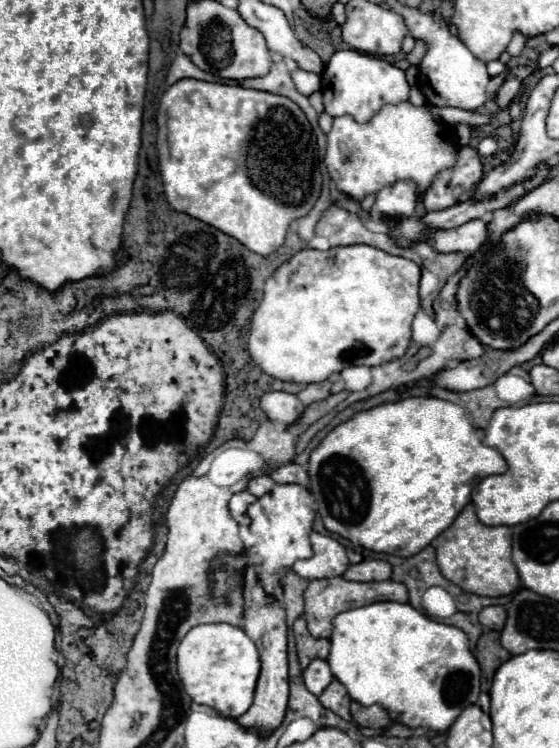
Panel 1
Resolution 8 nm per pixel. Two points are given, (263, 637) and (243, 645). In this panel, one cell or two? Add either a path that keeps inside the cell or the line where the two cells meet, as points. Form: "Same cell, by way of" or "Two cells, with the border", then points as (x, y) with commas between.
Two cells, with the border (235, 719), (245, 714), (251, 707), (251, 704), (253, 704), (261, 667), (259, 651), (253, 640), (247, 636), (247, 633), (241, 626)

